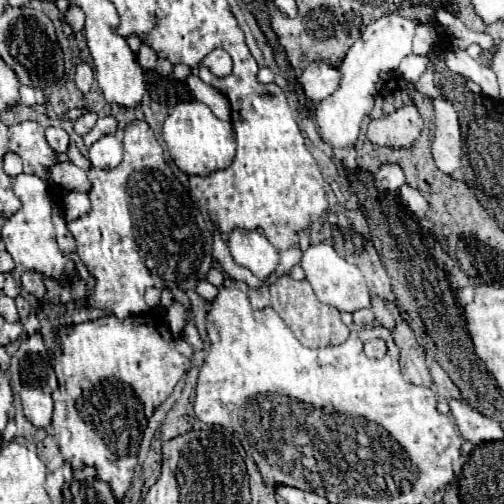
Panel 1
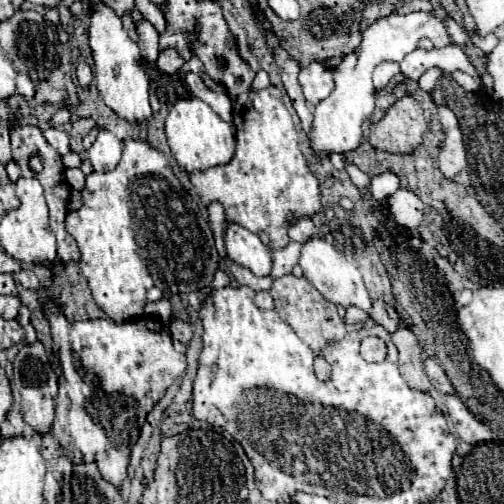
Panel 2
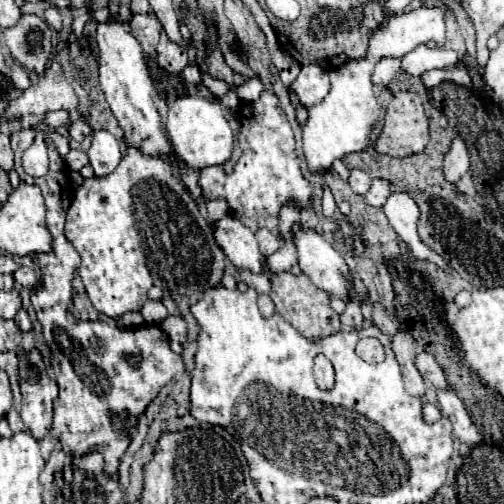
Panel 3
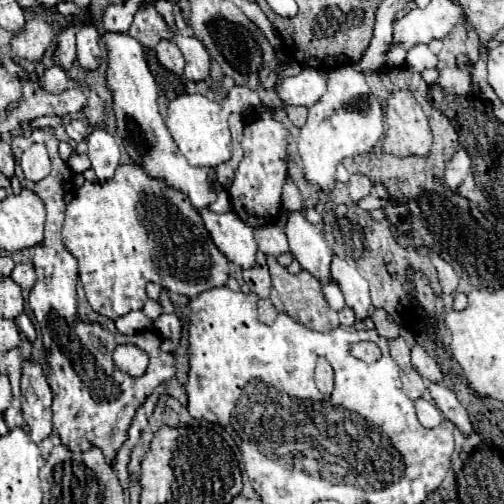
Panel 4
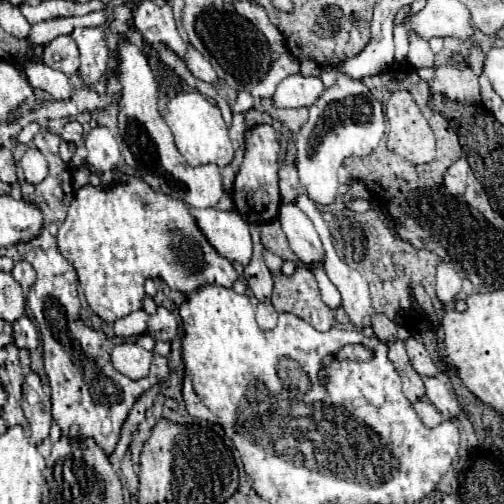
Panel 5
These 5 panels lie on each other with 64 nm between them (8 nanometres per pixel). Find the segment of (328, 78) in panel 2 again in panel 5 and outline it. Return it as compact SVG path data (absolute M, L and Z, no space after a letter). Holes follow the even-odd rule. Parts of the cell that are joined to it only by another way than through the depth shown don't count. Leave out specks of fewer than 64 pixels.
M300 74L284 78L272 100L276 108L300 108L300 106L312 106L318 96L322 94L322 84L320 78L304 78Z

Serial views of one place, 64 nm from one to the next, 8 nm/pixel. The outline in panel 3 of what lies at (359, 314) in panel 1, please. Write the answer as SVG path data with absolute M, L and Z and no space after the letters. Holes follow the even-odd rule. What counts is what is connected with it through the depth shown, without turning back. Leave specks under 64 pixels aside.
M348 302L346 304L346 310L344 314L340 314L340 322L342 326L350 326L350 328L360 328L364 318L362 318L362 312L360 312L360 306L358 304L352 304Z

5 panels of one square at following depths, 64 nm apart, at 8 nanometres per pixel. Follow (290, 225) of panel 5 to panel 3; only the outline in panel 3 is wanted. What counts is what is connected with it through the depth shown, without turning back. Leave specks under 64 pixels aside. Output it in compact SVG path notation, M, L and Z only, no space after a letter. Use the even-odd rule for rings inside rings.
M296 222L292 226L292 242L296 246L298 252L298 264L302 268L302 272L324 292L334 294L338 298L348 298L348 282L344 280L344 272L348 272L348 264L344 262L344 258L330 246L330 242L326 242L318 232L314 230L304 230L300 226L300 222Z

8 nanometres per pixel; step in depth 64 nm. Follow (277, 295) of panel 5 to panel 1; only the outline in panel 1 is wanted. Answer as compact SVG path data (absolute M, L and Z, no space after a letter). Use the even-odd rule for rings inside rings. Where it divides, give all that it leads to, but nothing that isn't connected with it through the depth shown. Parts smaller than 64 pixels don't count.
M284 274L282 278L278 278L272 286L270 286L270 296L272 296L272 308L280 314L280 318L288 324L288 328L292 328L292 332L296 334L296 338L308 346L308 348L324 348L324 346L334 346L334 344L342 344L350 330L346 324L342 324L340 320L340 312L328 304L322 304L312 286L308 284L308 280L294 280L292 276Z

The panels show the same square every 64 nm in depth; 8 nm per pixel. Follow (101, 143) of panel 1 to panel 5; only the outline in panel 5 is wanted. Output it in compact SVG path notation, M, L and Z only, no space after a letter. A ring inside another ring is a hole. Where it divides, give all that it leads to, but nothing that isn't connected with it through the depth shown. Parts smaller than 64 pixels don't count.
M94 126L86 134L86 150L88 150L86 162L92 168L100 170L102 174L110 174L120 160L118 142L106 126Z

